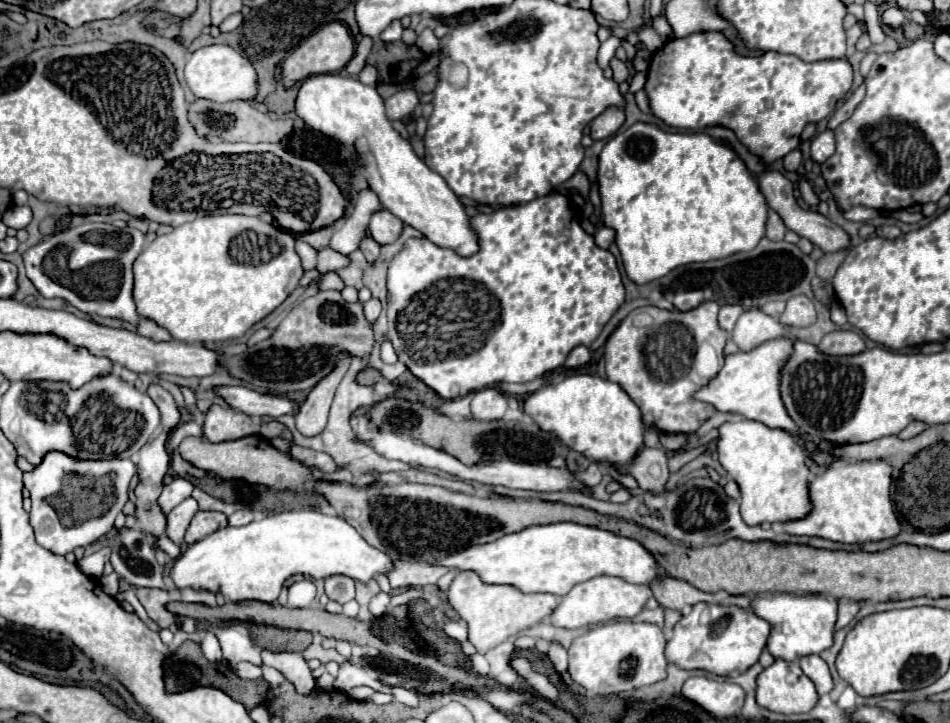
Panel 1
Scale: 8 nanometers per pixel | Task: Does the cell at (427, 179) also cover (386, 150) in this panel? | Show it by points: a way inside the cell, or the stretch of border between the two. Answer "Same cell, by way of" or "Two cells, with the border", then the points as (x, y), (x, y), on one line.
Same cell, by way of (414, 175)

